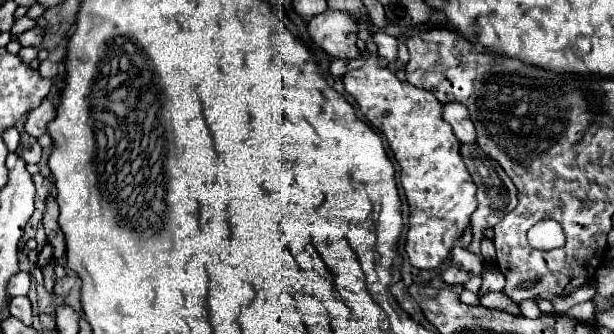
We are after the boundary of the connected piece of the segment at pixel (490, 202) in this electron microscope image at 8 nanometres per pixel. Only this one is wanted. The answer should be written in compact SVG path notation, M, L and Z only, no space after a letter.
M462 144L460 152L462 152L462 158L466 162L466 168L472 174L474 184L478 186L478 194L476 194L478 208L472 214L472 234L474 234L474 240L470 244L470 252L478 252L480 254L480 244L484 240L484 230L486 228L494 228L510 210L516 208L516 186L512 184L510 176L502 170L502 166L494 158L490 158L480 146Z

